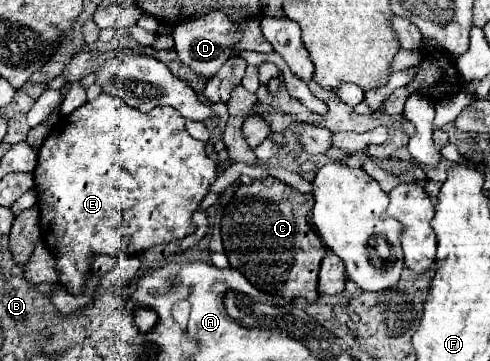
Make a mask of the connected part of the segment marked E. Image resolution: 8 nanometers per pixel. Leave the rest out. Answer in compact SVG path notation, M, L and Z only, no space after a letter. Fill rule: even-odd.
M100 94L96 100L82 104L78 110L74 110L70 116L60 116L60 120L52 126L48 138L38 150L38 166L34 170L34 182L38 192L38 210L40 210L40 232L42 240L50 248L50 252L56 258L56 268L60 272L62 284L68 288L68 292L78 294L84 286L84 278L90 274L88 260L96 254L108 254L108 256L126 256L126 254L138 254L144 252L156 244L170 242L174 238L184 238L194 232L192 226L192 214L196 212L202 198L208 194L208 186L216 180L216 162L206 156L206 144L202 140L192 138L184 130L184 118L172 108L172 106L156 106L148 114L124 104L118 96Z

